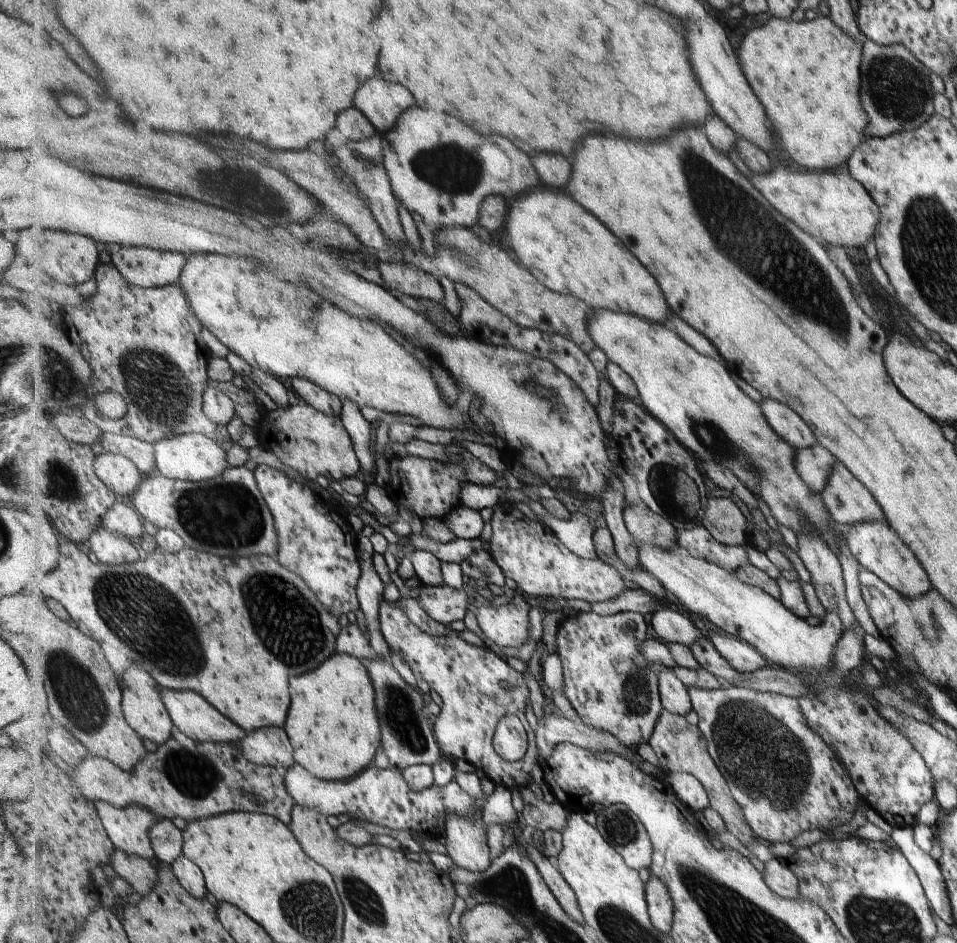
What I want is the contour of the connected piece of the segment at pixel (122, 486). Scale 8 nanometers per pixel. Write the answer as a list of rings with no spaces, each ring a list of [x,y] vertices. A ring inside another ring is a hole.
[[[103,453],[97,456],[96,473],[122,499],[131,498],[145,476],[129,457],[116,453]]]

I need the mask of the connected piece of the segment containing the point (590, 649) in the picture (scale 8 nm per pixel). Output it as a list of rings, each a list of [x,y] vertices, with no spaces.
[[[590,611],[581,612],[577,617],[565,617],[559,623],[556,633],[557,652],[564,666],[565,692],[572,706],[585,724],[612,732],[629,748],[636,748],[642,742],[650,742],[654,728],[664,711],[658,672],[653,670],[653,666],[640,649],[642,642],[645,642],[645,634],[649,632],[648,624],[641,613],[633,611],[614,615],[600,615]]]

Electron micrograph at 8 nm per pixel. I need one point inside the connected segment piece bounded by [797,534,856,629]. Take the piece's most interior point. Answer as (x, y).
(826, 572)

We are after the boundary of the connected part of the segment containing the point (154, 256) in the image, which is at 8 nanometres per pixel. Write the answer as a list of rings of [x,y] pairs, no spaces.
[[[122,246],[111,257],[127,282],[146,289],[180,284],[187,260],[183,253],[134,246]]]

